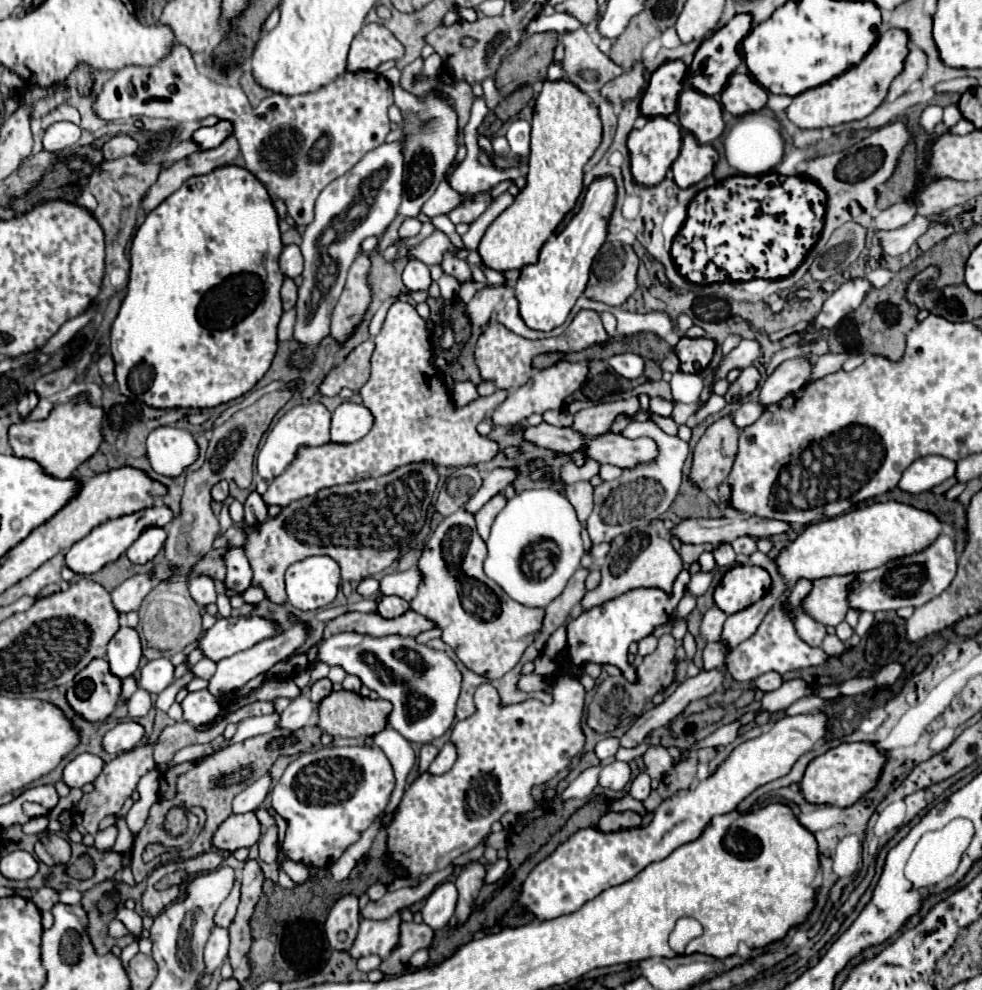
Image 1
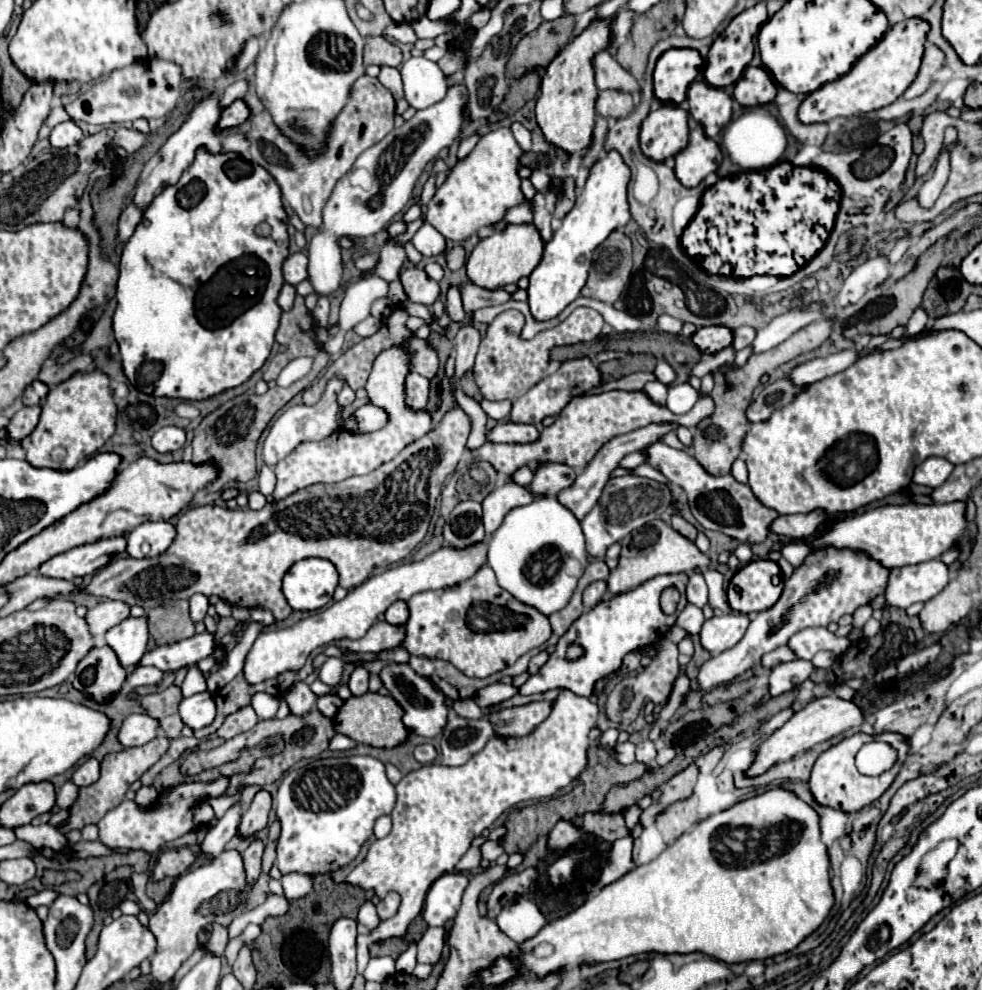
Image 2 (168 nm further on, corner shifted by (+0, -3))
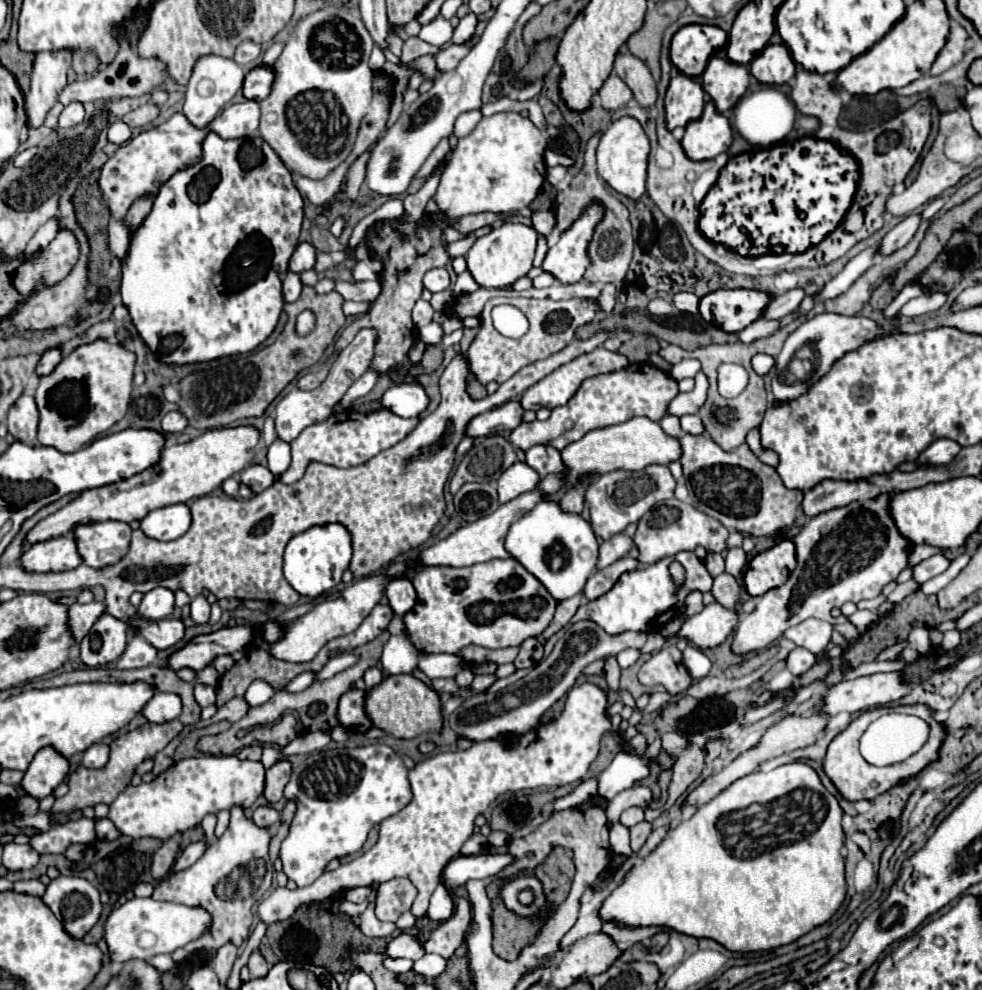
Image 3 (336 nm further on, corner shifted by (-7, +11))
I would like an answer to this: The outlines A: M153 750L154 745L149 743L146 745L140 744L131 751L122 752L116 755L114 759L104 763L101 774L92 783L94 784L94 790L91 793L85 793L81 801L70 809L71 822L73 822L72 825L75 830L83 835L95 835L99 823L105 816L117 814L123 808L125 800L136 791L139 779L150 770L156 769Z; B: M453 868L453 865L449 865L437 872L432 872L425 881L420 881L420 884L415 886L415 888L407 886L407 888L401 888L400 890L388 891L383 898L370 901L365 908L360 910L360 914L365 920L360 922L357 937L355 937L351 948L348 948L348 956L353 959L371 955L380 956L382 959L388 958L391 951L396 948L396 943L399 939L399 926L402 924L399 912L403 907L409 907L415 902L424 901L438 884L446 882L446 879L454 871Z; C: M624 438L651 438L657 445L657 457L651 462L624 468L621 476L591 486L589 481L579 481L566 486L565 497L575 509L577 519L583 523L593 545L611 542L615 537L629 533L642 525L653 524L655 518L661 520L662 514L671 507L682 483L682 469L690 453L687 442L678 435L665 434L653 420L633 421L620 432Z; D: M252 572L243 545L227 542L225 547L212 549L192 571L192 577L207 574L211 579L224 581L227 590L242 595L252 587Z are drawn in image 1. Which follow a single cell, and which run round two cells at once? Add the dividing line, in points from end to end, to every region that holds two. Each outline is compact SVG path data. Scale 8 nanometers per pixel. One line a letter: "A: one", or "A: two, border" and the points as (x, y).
A: one
B: two, border (398, 912), (395, 912), (386, 919), (365, 919)
C: two, border (594, 488), (591, 492), (593, 497), (592, 508), (583, 524)
D: two, border (224, 547), (222, 554), (225, 571), (224, 580)

